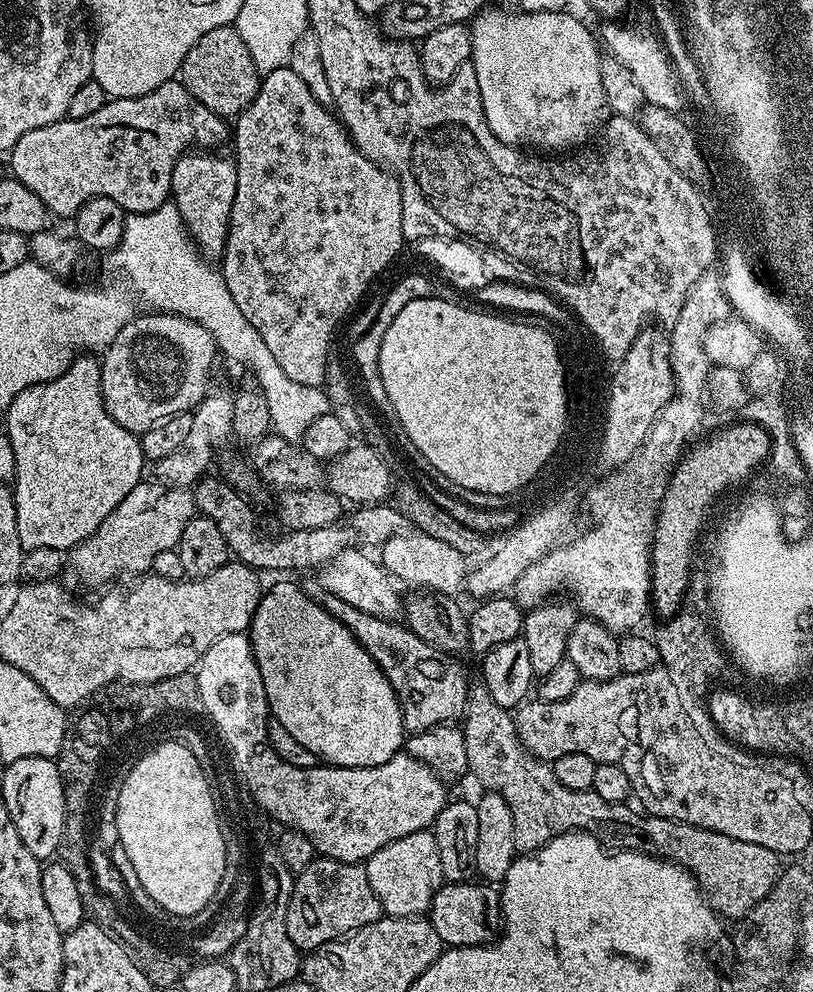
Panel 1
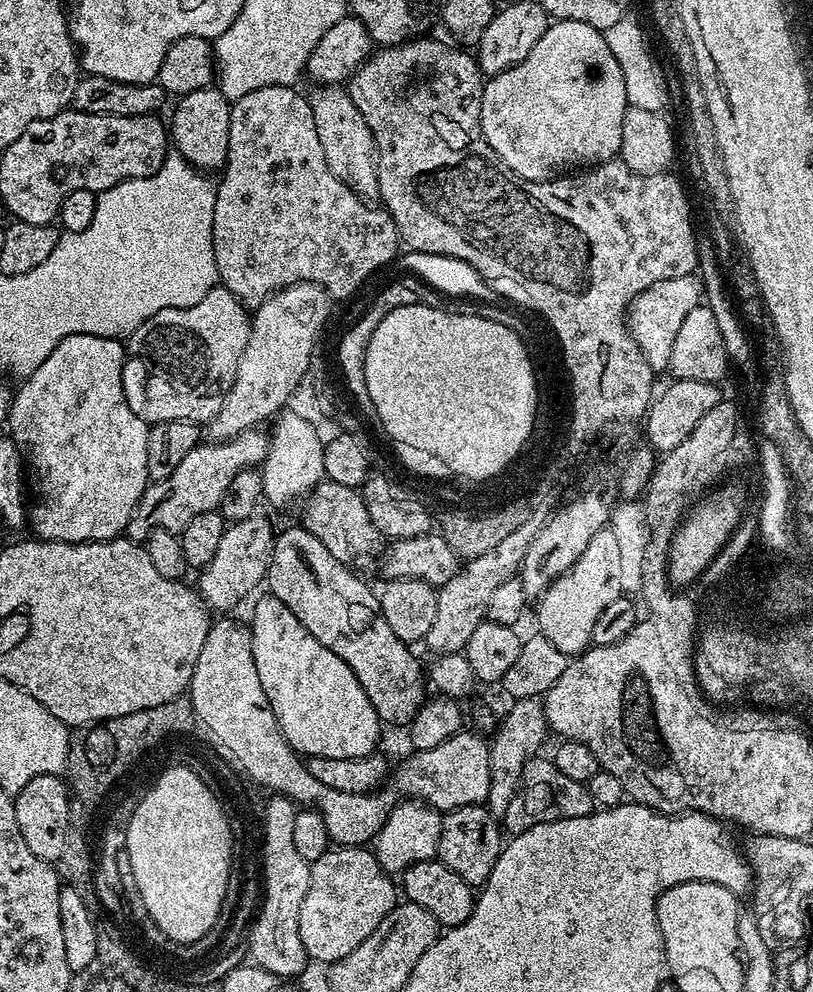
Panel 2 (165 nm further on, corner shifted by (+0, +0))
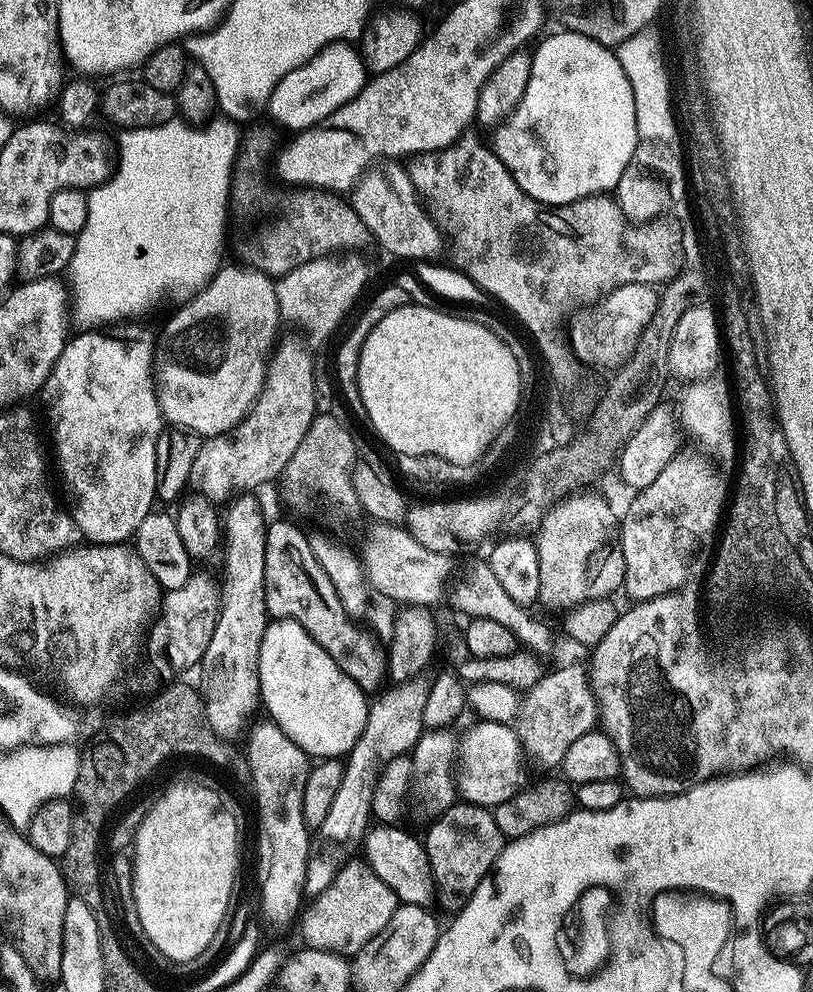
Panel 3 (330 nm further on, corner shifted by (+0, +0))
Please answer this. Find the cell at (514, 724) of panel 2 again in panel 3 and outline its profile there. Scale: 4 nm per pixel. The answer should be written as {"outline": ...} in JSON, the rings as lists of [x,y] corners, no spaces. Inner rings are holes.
{"outline":[[[564,664],[545,671],[533,688],[527,689],[526,699],[518,717],[518,731],[523,749],[540,764],[555,769],[566,758],[566,750],[582,734],[593,731],[598,724],[598,703],[592,690],[590,672],[580,664]]]}

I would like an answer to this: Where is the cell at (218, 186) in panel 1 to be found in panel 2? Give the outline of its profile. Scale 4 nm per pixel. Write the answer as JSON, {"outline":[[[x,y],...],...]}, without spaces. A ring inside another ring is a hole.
{"outline":[[[209,86],[187,93],[175,101],[176,109],[170,120],[170,144],[179,156],[204,174],[223,169],[230,142],[232,104],[221,94],[219,87]]]}

